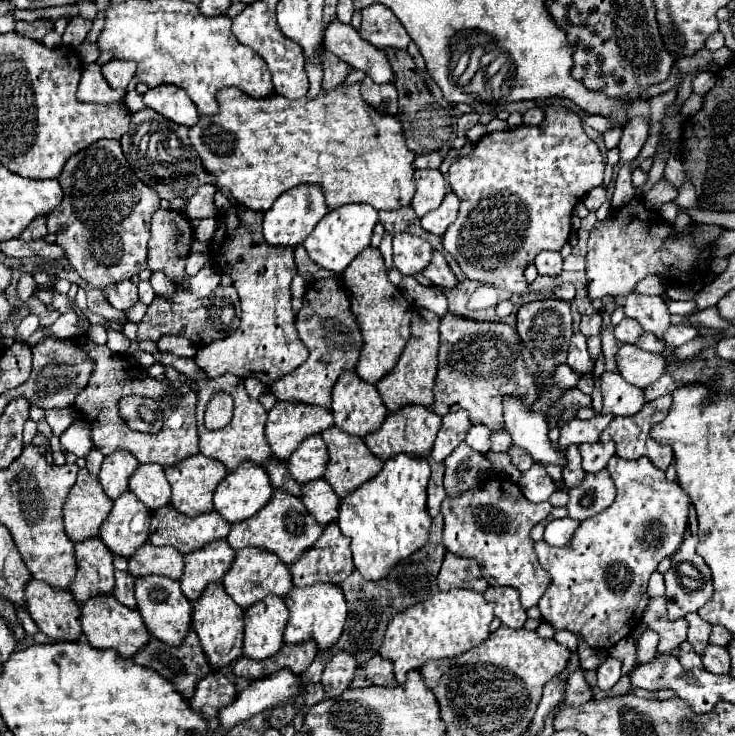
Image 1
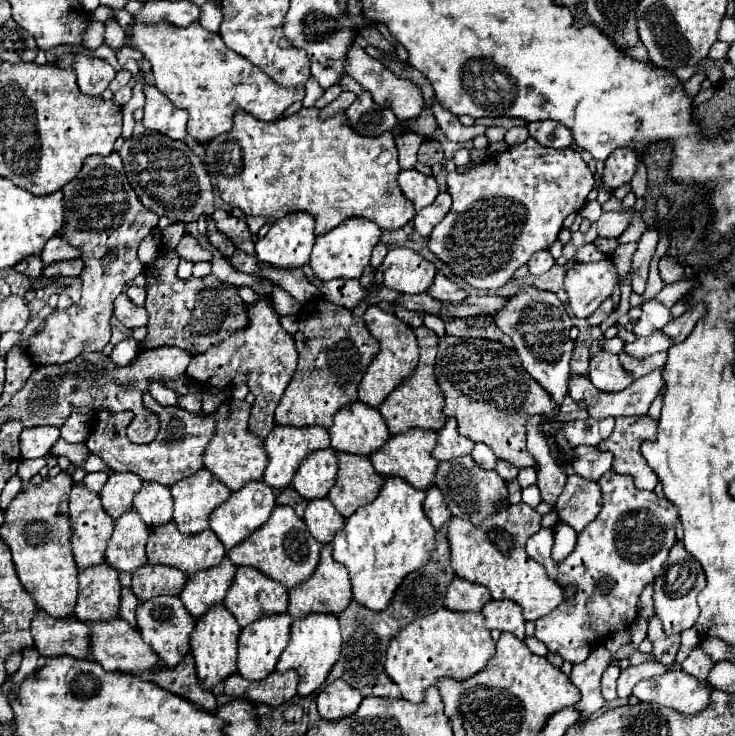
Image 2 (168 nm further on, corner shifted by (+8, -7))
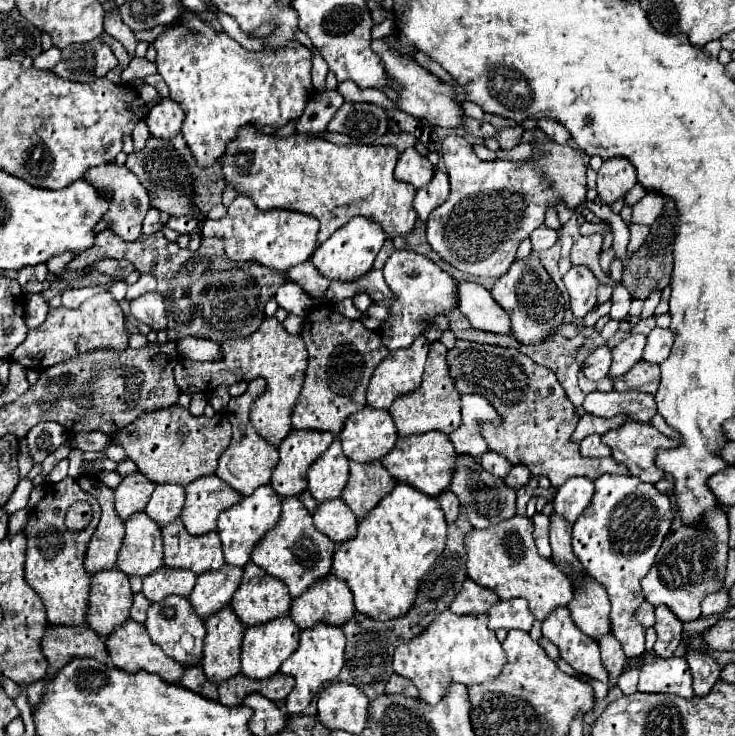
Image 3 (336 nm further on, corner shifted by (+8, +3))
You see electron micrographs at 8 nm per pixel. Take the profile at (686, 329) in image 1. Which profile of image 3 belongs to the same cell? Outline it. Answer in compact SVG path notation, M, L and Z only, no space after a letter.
M630 334L626 340L622 340L618 346L612 348L612 368L610 368L610 378L618 378L626 374L632 364L642 360L642 352L646 346L646 336L644 334Z

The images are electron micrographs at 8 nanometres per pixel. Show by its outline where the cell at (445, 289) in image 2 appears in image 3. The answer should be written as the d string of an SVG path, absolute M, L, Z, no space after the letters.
M460 280L458 284L458 310L470 320L472 328L496 332L496 334L512 334L510 332L510 316L494 304L490 292L468 280Z

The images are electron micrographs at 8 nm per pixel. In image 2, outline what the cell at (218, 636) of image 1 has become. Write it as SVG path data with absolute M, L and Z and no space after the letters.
M214 606L202 622L196 622L196 628L192 632L192 654L196 660L196 672L206 690L212 690L218 682L226 680L236 672L236 646L238 646L238 636L240 636L240 626L232 618L232 614L224 606Z

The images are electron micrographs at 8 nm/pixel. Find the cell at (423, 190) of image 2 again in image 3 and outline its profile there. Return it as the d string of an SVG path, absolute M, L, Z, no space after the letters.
M406 148L398 158L394 178L400 182L408 182L414 188L422 188L434 178L434 166L414 148Z

